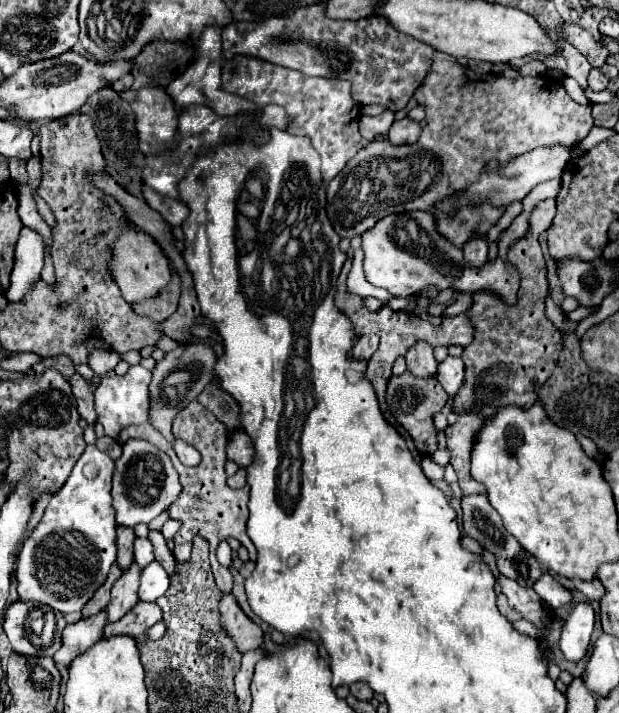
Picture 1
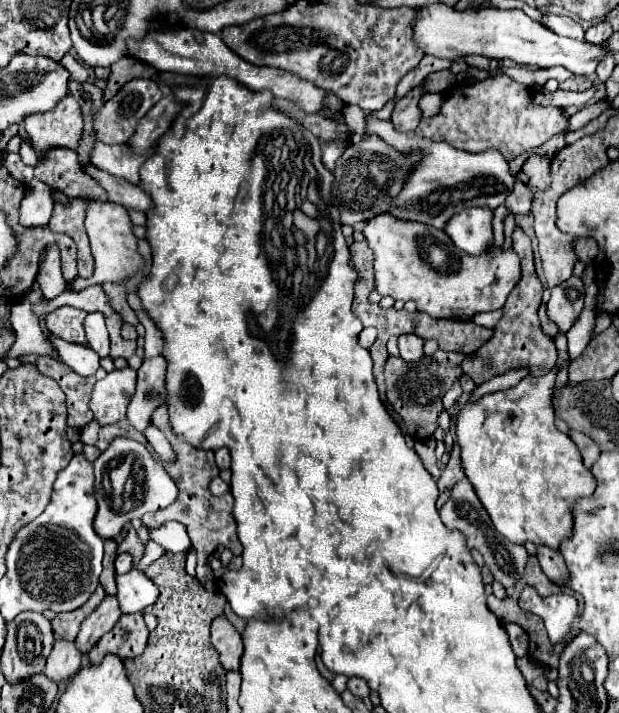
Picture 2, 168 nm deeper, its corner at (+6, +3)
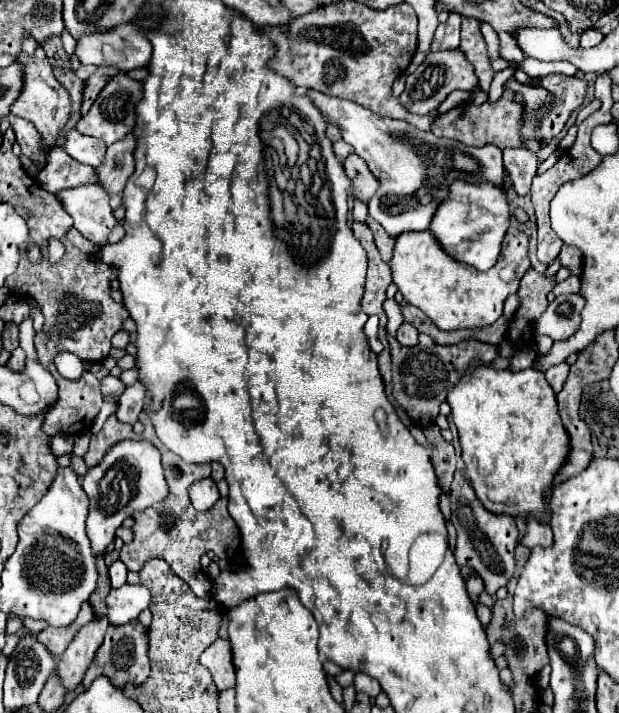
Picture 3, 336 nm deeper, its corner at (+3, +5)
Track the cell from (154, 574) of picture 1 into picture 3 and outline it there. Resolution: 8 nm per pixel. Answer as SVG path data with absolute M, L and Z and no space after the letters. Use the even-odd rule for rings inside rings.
M124 585L116 591L110 591L106 597L106 619L112 625L126 625L150 605L150 591L142 585Z

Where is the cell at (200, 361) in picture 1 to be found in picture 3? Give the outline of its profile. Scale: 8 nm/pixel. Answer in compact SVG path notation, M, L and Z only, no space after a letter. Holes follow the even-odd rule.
M136 383L122 393L118 409L116 409L116 417L122 423L134 425L138 421L138 415L142 409L144 409L144 385Z

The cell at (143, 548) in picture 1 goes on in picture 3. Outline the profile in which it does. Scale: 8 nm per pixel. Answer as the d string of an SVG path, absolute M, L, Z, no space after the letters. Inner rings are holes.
M116 561L116 563L112 563L110 565L110 569L108 569L108 575L110 575L110 583L112 583L112 589L118 589L118 587L122 587L124 583L126 583L126 567L124 567L124 563L120 563L120 561Z

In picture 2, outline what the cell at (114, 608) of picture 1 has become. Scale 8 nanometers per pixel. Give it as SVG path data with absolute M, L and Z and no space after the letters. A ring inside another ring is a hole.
M107 595L97 609L81 623L81 631L77 635L77 647L87 653L97 639L101 639L103 633L107 633L121 617L121 609L119 609L119 601L115 595Z

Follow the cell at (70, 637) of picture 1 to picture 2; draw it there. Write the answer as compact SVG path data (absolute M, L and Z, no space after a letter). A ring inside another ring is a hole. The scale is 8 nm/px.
M57 639L51 655L47 657L45 673L49 679L59 683L63 679L71 679L81 667L81 661L83 661L83 653L77 649L75 641Z

